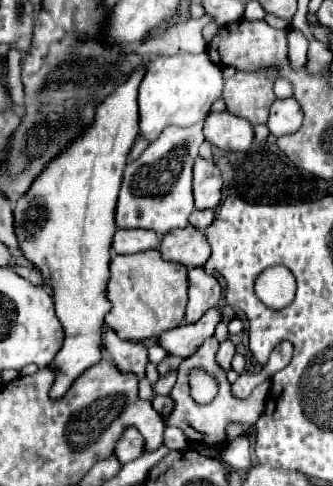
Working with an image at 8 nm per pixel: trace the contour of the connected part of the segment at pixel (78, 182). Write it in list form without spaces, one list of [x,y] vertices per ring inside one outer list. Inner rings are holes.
[[[138,68],[132,78],[120,86],[112,98],[108,96],[98,108],[92,126],[72,144],[68,146],[56,160],[52,160],[46,170],[34,180],[32,188],[26,196],[16,202],[16,236],[20,240],[20,250],[24,256],[36,264],[36,268],[46,278],[46,284],[54,292],[56,316],[64,326],[64,344],[56,354],[50,366],[56,368],[56,382],[52,384],[50,396],[62,398],[72,382],[90,366],[102,360],[102,334],[100,328],[104,324],[104,316],[110,310],[110,302],[106,296],[106,286],[110,278],[110,248],[112,234],[116,232],[114,224],[114,208],[118,200],[118,190],[122,182],[122,172],[128,162],[128,152],[138,136],[138,86],[142,82],[144,70]]]

